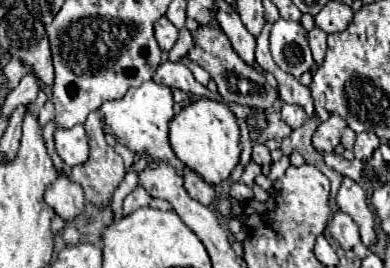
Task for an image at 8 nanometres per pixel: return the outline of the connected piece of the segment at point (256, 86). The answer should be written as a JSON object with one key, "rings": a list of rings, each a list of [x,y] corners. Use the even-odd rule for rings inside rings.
{"rings":[[[200,26],[194,32],[194,36],[196,36],[196,42],[194,42],[188,58],[194,64],[202,66],[214,78],[214,82],[218,84],[218,92],[226,102],[238,102],[238,104],[246,104],[246,106],[258,108],[258,110],[266,110],[266,108],[272,108],[272,106],[280,104],[278,90],[272,88],[260,72],[256,72],[252,66],[248,66],[234,52],[234,48],[230,46],[230,40],[226,38],[226,34],[222,30]]]}

